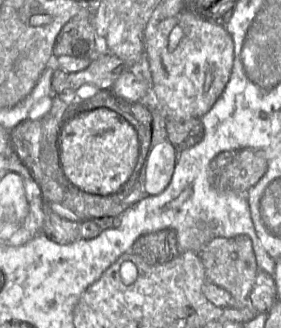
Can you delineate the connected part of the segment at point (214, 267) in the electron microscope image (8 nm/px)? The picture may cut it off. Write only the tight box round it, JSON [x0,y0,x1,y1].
[200,235,259,305]

